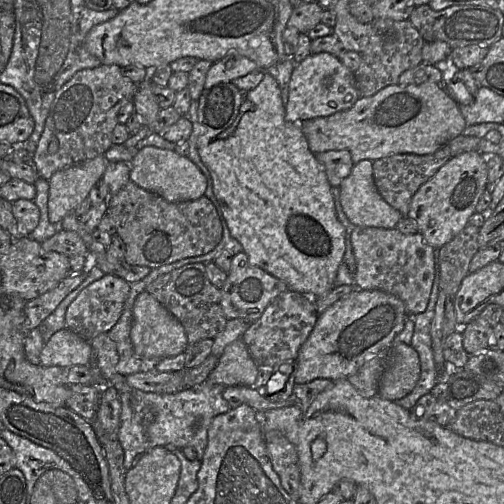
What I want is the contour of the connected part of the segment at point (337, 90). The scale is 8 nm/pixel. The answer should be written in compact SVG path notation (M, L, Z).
M329 53L310 54L295 64L289 82L289 98L285 107L288 122L299 124L317 117L331 116L350 109L360 98L354 73Z

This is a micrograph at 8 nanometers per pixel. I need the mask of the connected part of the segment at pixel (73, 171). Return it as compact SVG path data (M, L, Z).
M99 155L85 162L55 172L49 178L48 215L51 223L59 225L62 219L88 197L91 188L102 178L109 161Z

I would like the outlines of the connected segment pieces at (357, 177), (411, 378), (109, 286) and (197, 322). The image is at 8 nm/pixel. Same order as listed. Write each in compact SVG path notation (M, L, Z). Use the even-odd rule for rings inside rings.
M361 160L352 166L350 174L343 178L340 185L340 203L348 220L355 226L391 229L403 215L389 205L379 194L373 178L373 161Z
M392 343L387 366L380 378L378 395L398 401L415 388L421 372L417 351L409 344Z
M107 274L92 282L68 307L65 317L66 328L89 342L101 333L108 333L121 316L130 285L119 276Z
M192 263L158 277L146 287L146 292L158 300L183 325L188 345L203 339L214 339L227 322L222 307L222 292L209 280L204 263Z

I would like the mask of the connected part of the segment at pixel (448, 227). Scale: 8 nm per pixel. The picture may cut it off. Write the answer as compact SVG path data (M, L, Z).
M478 151L452 156L414 193L407 216L415 220L418 232L425 240L433 248L439 249L468 224L487 185L488 168L485 156Z

